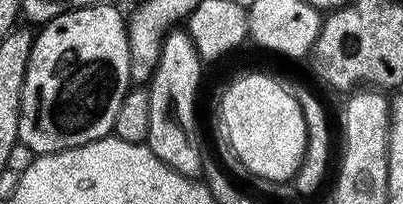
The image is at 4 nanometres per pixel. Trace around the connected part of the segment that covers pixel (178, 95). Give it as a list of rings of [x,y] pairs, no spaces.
[[[171,30],[162,44],[162,53],[148,81],[151,113],[145,143],[172,170],[194,178],[201,173],[202,140],[198,137],[198,87],[202,84],[204,61],[198,55],[189,31]]]

